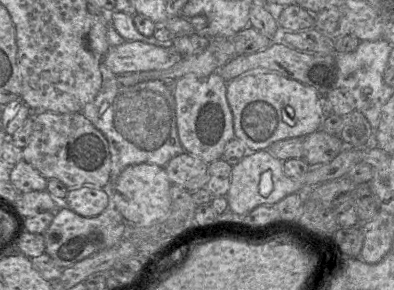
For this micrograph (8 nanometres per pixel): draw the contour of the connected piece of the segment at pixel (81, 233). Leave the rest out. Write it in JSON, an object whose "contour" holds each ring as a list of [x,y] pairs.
{"contour":[[[108,205],[101,214],[95,217],[80,216],[67,206],[63,206],[55,212],[52,223],[42,234],[45,240],[45,253],[60,268],[71,267],[85,258],[114,246],[123,239],[126,222],[113,205]]]}

